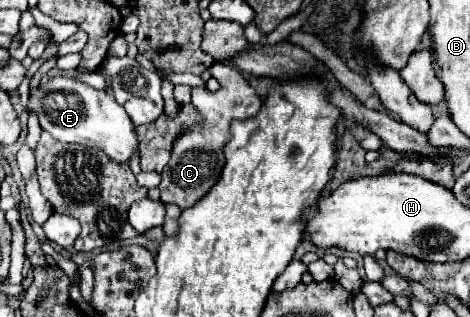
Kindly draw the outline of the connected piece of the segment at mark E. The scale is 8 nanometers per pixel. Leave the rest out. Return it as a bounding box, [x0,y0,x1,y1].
[28,77,138,163]

